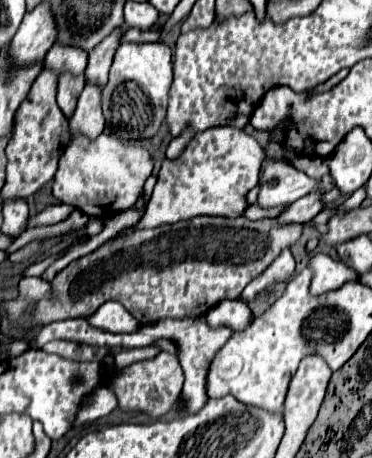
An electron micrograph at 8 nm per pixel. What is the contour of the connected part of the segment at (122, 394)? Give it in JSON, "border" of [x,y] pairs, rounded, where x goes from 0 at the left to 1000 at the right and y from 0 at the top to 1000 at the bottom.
{"border":[[[430,769],[414,786],[382,786],[382,790],[366,790],[360,799],[323,808],[317,821],[296,834],[296,847],[312,860],[317,886],[328,895],[339,900],[376,895],[425,913],[425,908],[441,908],[457,895],[457,886],[473,878],[473,869],[489,856],[489,838],[495,838],[495,812],[478,795],[478,782],[468,773]]]}

